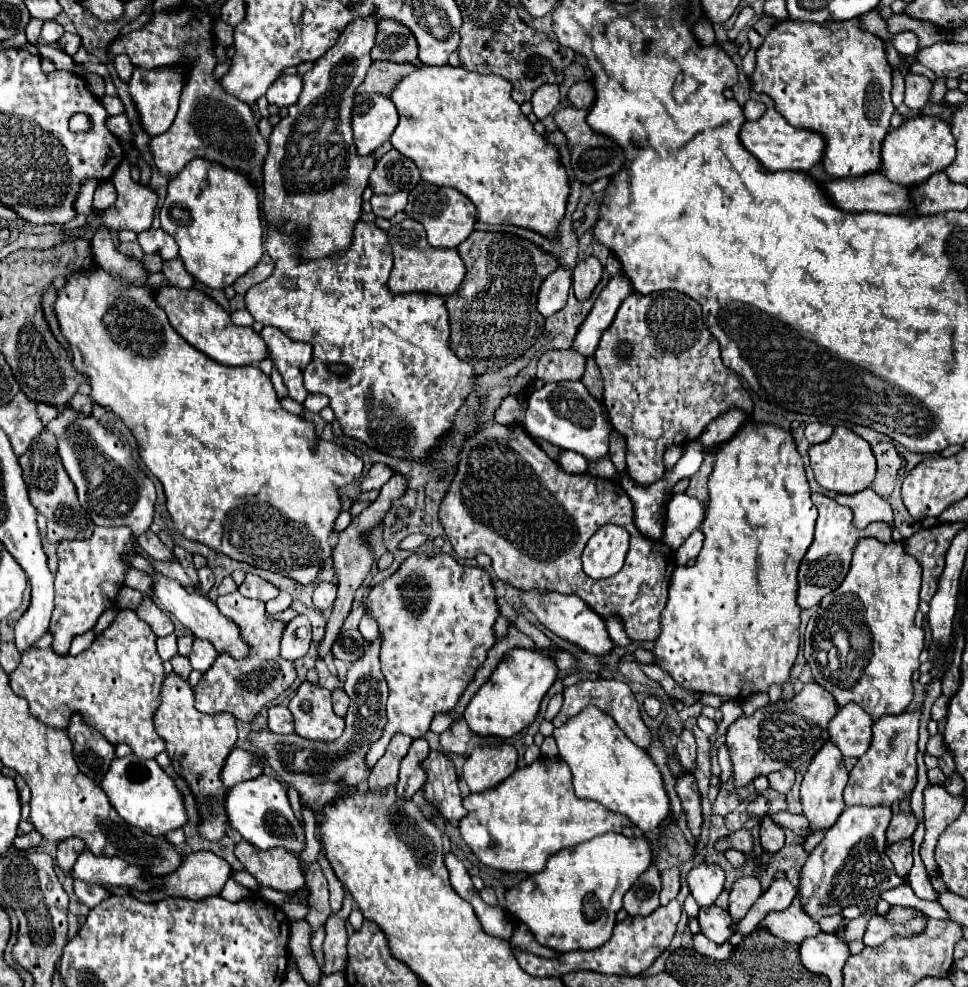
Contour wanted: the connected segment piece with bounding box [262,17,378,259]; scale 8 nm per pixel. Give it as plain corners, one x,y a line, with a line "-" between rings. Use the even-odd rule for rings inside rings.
364,17
352,21
348,29
342,31
340,39
314,63
314,67
304,73
304,89
300,99
288,107
288,115
274,127
268,143
270,151
264,163
264,183
262,183
262,215
268,223
282,227
286,233
296,227
306,227
306,237
302,239
302,257
316,259
330,253
344,251
352,241
354,225
362,213
362,191
368,185
368,175
374,169
374,155
358,155
352,139
352,103
358,85
364,81
366,71
372,63
370,49
376,35
376,17

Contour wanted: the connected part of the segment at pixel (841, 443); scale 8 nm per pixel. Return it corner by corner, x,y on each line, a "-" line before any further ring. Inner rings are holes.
836,427
828,441
810,447
810,467
814,471
816,481
824,489
852,495
870,487
874,473
876,473
876,459
872,455
870,445
862,437
858,437
854,431
846,427

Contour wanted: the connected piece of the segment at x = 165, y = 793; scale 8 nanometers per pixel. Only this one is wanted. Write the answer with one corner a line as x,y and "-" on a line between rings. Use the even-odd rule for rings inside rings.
134,753
126,757
114,757
100,781
100,787
108,795
110,805
128,825
140,827
150,835
166,835
168,831
186,823
182,795
176,789
174,781
158,767
154,759
142,761

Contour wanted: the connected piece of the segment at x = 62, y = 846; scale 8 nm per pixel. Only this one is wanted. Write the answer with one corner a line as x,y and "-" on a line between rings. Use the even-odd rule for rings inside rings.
76,837
76,839
68,839
68,841
62,841
58,843
58,855
56,855
56,865
66,873
70,875
72,873
72,867
78,859
78,855
86,849
86,845

